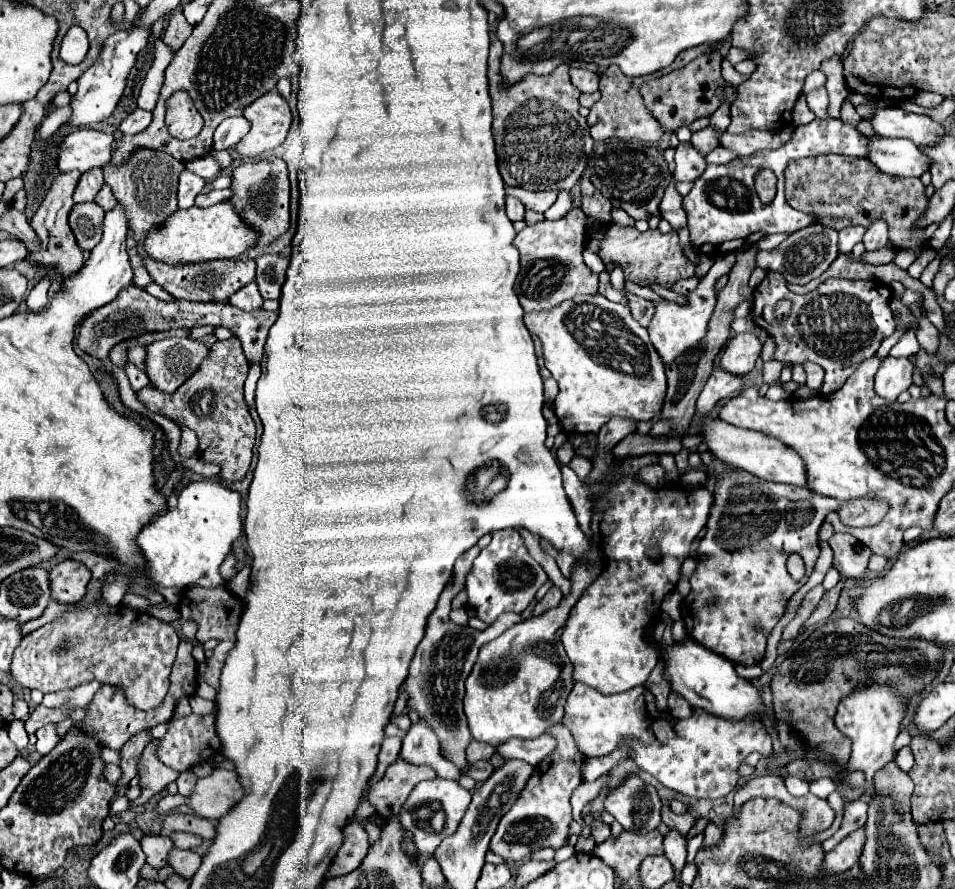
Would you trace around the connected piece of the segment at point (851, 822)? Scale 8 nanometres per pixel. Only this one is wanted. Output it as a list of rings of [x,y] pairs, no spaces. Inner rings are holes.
[[[860,799],[860,801],[854,801],[854,803],[848,803],[846,809],[844,809],[844,819],[842,819],[842,825],[840,829],[824,841],[824,851],[832,851],[844,837],[848,837],[852,831],[856,831],[859,827],[865,825],[868,817],[868,803],[866,799]]]

